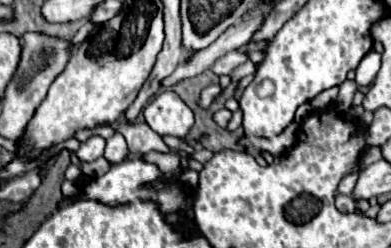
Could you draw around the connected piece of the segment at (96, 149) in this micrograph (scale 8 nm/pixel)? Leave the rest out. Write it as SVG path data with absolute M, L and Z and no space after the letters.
M93 136L89 138L87 142L83 142L77 150L77 158L81 162L93 162L97 160L99 156L103 156L103 150L105 150L105 140L101 136Z

